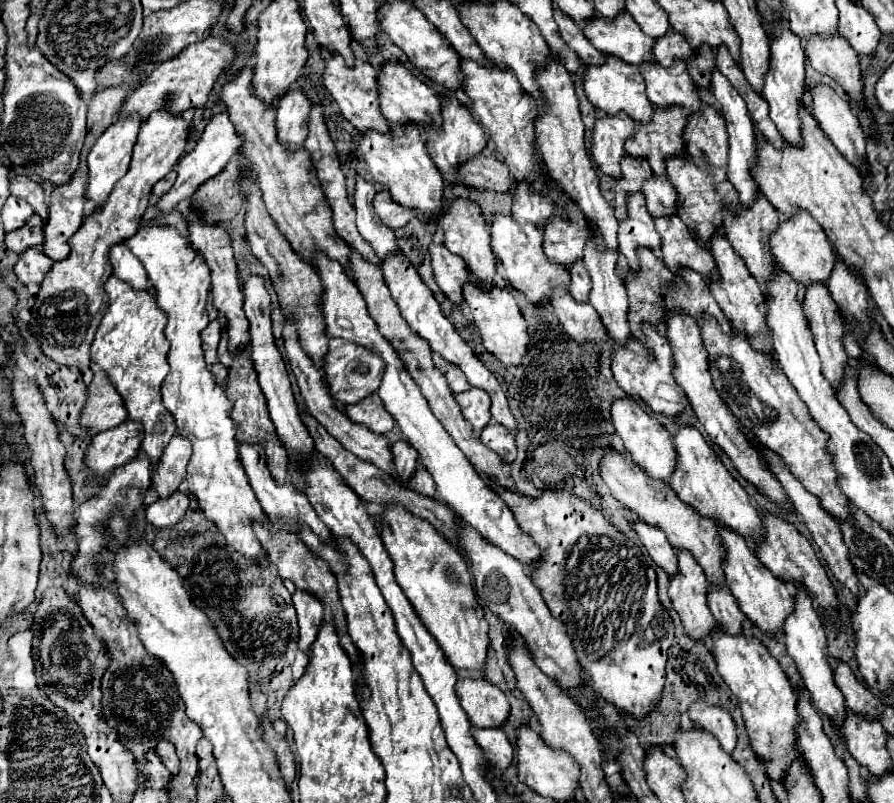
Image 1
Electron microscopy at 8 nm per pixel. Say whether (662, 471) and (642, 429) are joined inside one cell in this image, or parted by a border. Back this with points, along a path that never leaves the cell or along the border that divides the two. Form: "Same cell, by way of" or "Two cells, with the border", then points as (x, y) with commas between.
Same cell, by way of (651, 449)

